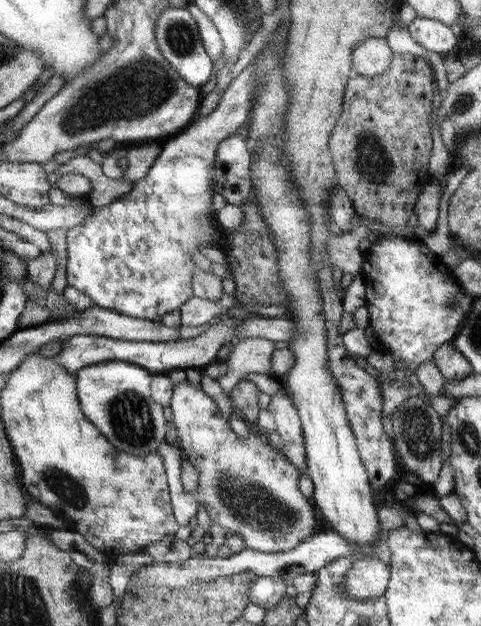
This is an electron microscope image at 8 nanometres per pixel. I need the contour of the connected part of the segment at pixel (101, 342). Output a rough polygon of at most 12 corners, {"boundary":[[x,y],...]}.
{"boundary":[[225,319],[178,342],[78,334],[56,362],[76,374],[125,361],[155,374],[202,369],[244,320]]}

